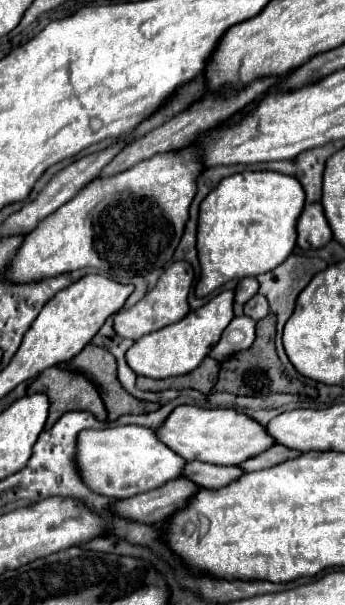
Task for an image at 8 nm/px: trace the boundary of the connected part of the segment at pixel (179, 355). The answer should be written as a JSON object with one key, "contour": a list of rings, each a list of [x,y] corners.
{"contour":[[[221,291],[207,305],[203,305],[197,311],[191,311],[185,319],[137,339],[133,347],[127,351],[129,367],[137,375],[145,375],[151,379],[175,377],[171,373],[185,373],[185,375],[191,373],[195,367],[199,367],[199,363],[207,357],[207,353],[217,345],[225,327],[233,319],[233,297],[235,297],[233,291]]]}

